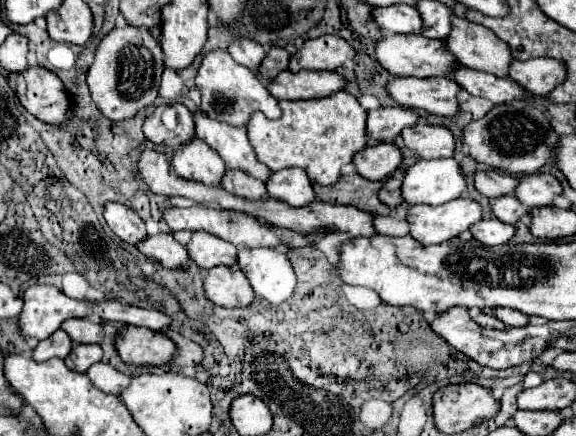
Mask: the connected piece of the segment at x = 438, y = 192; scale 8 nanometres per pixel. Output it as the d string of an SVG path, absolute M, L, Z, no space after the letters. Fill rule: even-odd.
M455 158L421 160L413 164L403 180L407 204L445 204L459 198L467 188L467 178Z

